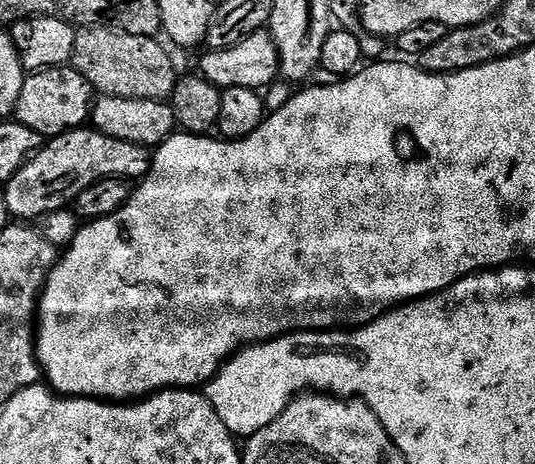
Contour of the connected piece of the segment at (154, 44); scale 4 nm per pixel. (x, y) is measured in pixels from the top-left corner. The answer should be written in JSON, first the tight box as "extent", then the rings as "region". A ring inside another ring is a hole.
{"extent":[73,26,179,102],"region":[[[83,26],[77,30],[75,48],[73,49],[74,70],[92,84],[94,91],[101,96],[115,96],[116,98],[142,98],[160,102],[168,99],[177,86],[179,71],[173,67],[169,54],[160,46],[157,38],[147,36],[131,36],[121,30],[110,30],[107,26]]]}

